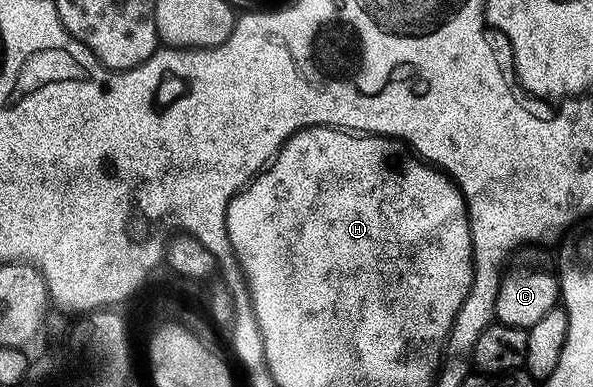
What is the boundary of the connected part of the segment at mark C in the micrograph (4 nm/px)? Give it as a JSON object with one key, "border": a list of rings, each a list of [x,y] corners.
{"border":[[[523,247],[509,258],[498,287],[494,315],[499,322],[514,328],[528,330],[560,301],[560,286],[555,262],[542,247]]]}

